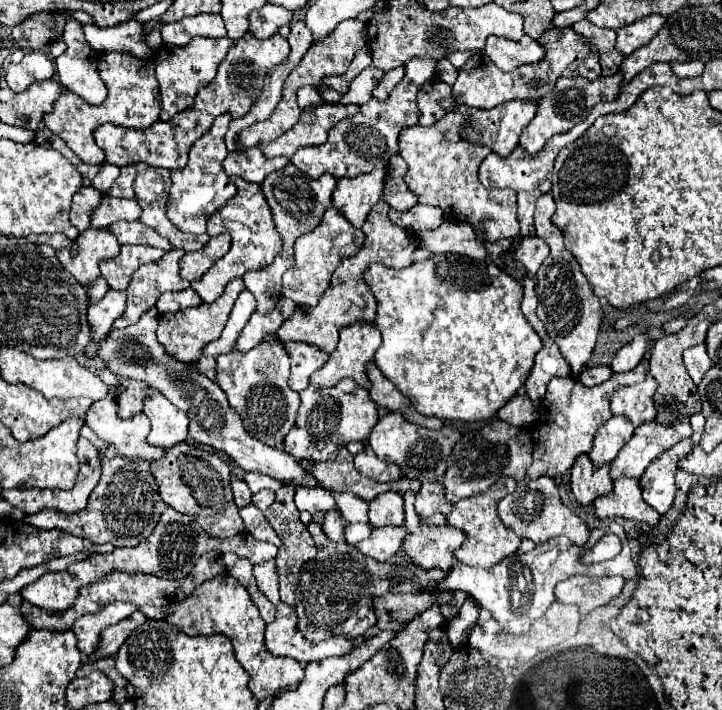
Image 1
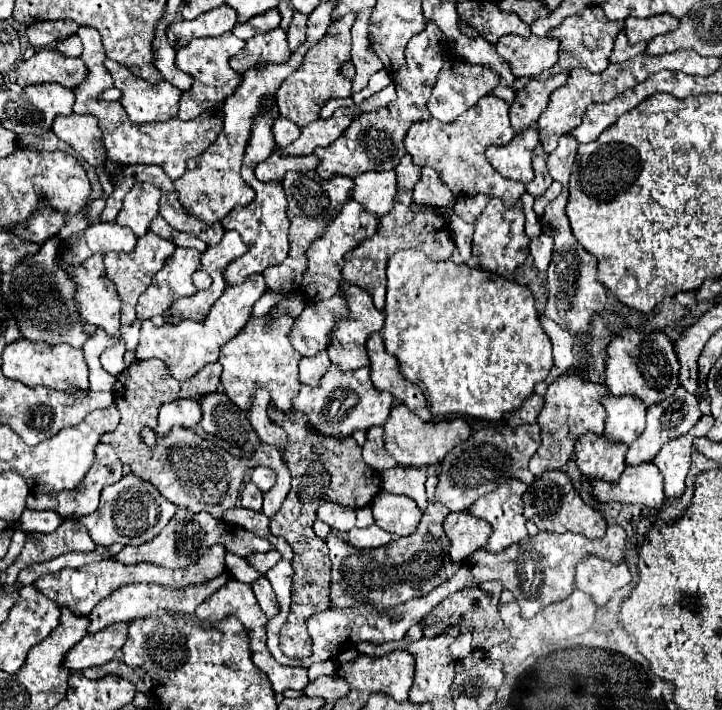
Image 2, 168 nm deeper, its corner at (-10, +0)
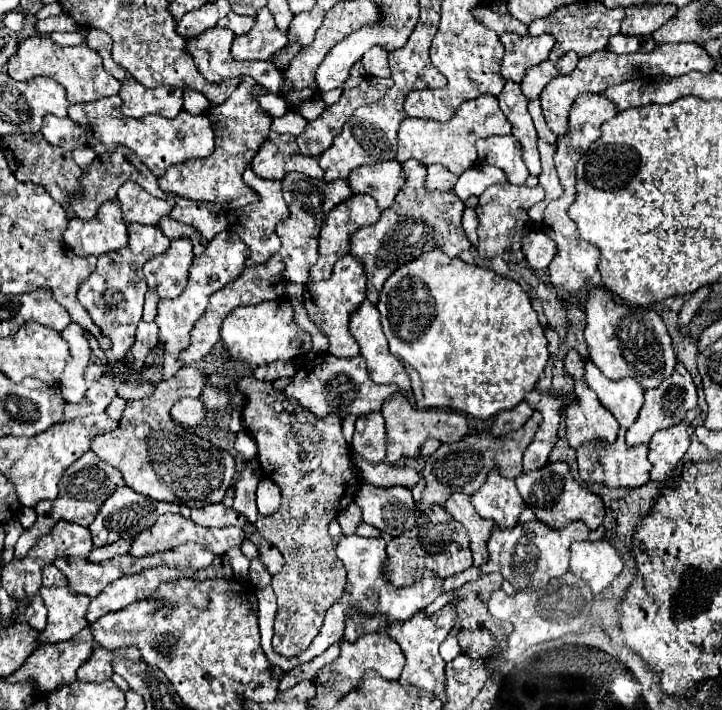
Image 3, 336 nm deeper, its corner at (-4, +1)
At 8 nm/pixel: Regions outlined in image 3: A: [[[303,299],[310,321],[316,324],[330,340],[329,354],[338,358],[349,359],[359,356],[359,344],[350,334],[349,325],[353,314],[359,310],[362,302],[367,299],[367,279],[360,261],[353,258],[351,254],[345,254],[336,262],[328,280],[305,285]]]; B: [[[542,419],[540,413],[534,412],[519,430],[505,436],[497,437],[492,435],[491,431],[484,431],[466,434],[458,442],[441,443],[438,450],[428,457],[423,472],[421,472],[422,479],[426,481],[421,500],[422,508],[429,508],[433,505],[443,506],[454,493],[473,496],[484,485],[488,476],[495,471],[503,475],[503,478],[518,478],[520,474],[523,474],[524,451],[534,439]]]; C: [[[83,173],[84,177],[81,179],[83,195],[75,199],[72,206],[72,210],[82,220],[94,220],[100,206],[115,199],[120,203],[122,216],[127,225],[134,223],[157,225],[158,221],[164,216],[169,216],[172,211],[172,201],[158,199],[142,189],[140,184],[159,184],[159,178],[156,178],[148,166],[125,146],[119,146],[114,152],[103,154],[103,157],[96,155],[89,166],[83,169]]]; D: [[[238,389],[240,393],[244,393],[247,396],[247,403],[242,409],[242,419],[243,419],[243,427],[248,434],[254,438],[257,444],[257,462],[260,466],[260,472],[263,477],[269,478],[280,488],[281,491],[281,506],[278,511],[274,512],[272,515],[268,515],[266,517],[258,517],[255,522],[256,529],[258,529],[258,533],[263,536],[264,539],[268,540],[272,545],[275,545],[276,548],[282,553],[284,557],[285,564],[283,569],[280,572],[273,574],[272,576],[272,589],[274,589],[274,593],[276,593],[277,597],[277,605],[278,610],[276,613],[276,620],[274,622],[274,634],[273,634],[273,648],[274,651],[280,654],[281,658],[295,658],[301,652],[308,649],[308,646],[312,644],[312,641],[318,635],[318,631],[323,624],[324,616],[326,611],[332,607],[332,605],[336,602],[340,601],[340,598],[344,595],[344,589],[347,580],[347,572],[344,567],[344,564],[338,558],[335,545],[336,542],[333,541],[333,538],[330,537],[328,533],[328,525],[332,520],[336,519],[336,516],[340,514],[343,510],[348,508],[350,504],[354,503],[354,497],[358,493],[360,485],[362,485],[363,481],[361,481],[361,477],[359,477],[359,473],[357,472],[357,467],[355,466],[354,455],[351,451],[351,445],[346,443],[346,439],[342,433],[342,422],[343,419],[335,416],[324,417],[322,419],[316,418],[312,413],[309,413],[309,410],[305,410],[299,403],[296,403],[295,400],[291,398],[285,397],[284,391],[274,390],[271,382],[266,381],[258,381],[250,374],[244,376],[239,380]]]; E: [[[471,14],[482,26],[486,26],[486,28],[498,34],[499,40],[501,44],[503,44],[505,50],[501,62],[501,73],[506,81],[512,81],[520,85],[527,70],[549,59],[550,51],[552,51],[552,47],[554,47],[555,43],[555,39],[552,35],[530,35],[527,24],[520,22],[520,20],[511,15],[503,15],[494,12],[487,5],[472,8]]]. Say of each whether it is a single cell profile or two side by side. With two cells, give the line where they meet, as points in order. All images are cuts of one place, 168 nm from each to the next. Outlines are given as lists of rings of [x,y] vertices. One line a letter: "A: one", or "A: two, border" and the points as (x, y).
A: one
B: one
C: two, border (139, 184), (132, 179), (128, 179), (117, 190), (116, 198)
D: one
E: two, border (528, 34), (519, 35), (507, 32), (498, 36)

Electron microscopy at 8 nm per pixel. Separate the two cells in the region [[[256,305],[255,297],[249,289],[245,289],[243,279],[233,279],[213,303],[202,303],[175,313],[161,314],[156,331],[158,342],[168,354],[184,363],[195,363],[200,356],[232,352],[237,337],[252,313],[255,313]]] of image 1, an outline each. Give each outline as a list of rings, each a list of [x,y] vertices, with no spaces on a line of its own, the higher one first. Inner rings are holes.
[[[233,279],[213,303],[202,303],[197,307],[190,307],[175,313],[161,314],[156,331],[158,342],[165,347],[168,354],[179,359],[180,362],[195,363],[202,356],[203,348],[211,341],[217,341],[221,337],[231,309],[243,289],[245,289],[243,279]]]
[[[243,289],[239,293],[233,309],[229,316],[224,330],[222,330],[221,337],[217,341],[211,341],[208,343],[202,351],[202,356],[217,356],[232,352],[235,347],[237,337],[240,336],[240,332],[244,329],[248,319],[252,313],[255,313],[256,300],[249,289]]]

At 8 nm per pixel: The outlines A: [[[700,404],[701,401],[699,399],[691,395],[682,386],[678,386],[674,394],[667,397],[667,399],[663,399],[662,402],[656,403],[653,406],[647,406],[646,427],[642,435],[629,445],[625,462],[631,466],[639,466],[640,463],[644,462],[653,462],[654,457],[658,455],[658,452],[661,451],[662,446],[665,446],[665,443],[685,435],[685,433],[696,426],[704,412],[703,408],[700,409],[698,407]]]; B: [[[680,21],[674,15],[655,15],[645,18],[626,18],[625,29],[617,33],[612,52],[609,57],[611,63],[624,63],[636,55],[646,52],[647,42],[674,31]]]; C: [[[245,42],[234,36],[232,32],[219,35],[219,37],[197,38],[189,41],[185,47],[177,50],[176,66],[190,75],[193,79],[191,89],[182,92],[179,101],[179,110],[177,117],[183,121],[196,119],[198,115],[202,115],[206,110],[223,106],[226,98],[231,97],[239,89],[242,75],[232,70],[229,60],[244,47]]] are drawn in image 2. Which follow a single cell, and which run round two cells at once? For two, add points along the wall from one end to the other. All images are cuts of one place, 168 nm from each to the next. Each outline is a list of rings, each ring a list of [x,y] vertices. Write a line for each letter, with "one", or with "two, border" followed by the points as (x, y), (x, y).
A: one
B: two, border (624, 30), (625, 37), (631, 44), (638, 41), (646, 42)
C: one

